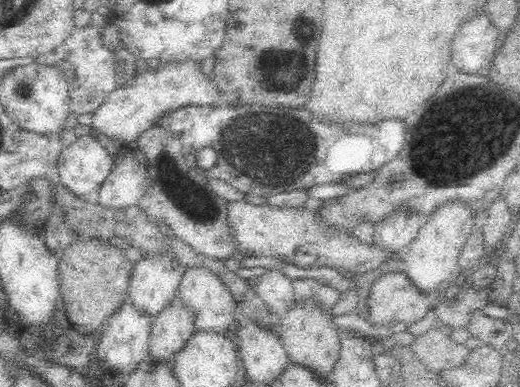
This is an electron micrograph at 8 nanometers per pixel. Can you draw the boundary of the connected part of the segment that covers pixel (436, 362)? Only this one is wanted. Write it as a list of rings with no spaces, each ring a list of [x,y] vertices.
[[[428,330],[425,336],[419,335],[412,346],[415,356],[427,364],[427,368],[445,370],[445,368],[459,368],[467,362],[470,352],[465,344],[455,342],[453,338]]]

